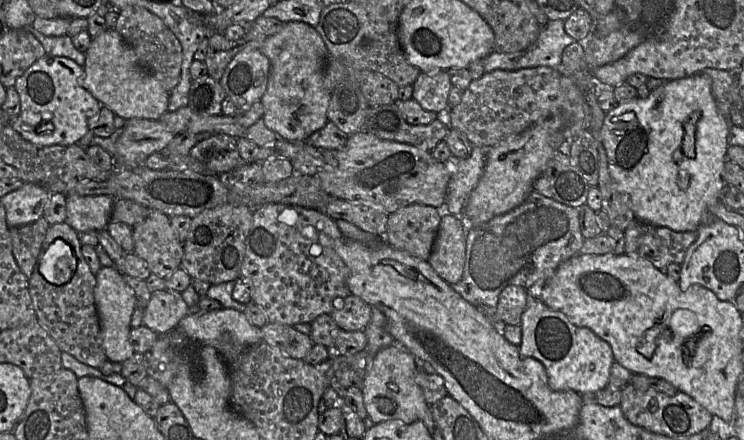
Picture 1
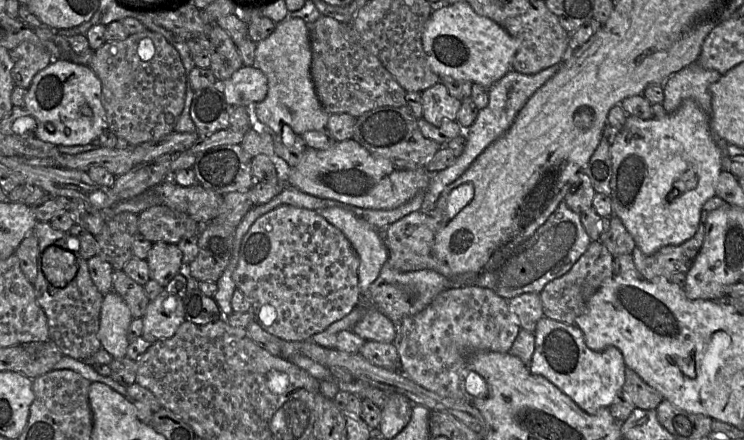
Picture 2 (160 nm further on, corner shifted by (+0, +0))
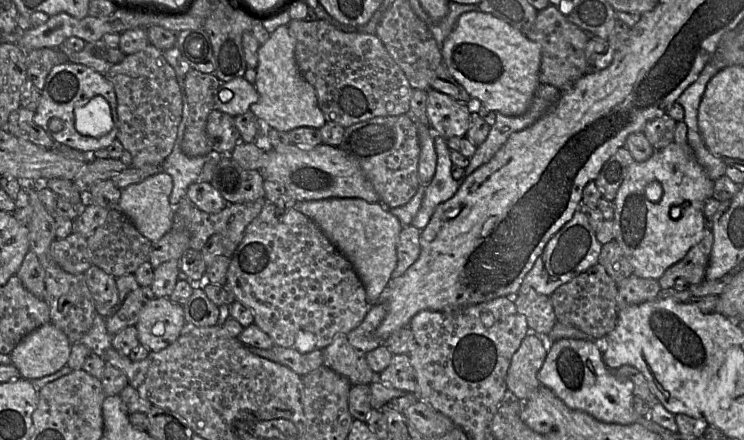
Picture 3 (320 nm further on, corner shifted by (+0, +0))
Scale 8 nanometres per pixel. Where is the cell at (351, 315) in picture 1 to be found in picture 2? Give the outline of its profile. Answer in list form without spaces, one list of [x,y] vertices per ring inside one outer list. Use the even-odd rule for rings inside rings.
[[[369,305],[351,331],[364,341],[394,343],[397,330],[398,327],[390,319]]]

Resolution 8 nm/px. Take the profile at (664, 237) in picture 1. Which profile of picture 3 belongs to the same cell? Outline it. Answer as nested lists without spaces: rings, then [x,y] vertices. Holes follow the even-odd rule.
[[[705,228],[701,240],[688,251],[682,260],[670,266],[657,280],[660,288],[671,289],[678,278],[685,279],[691,285],[702,283],[705,280],[712,246],[713,232]]]

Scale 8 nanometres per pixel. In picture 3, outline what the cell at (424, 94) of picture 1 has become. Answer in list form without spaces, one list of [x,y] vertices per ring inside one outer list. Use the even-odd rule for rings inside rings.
[[[434,89],[427,90],[427,115],[434,134],[444,139],[465,137],[470,125],[468,106]]]

